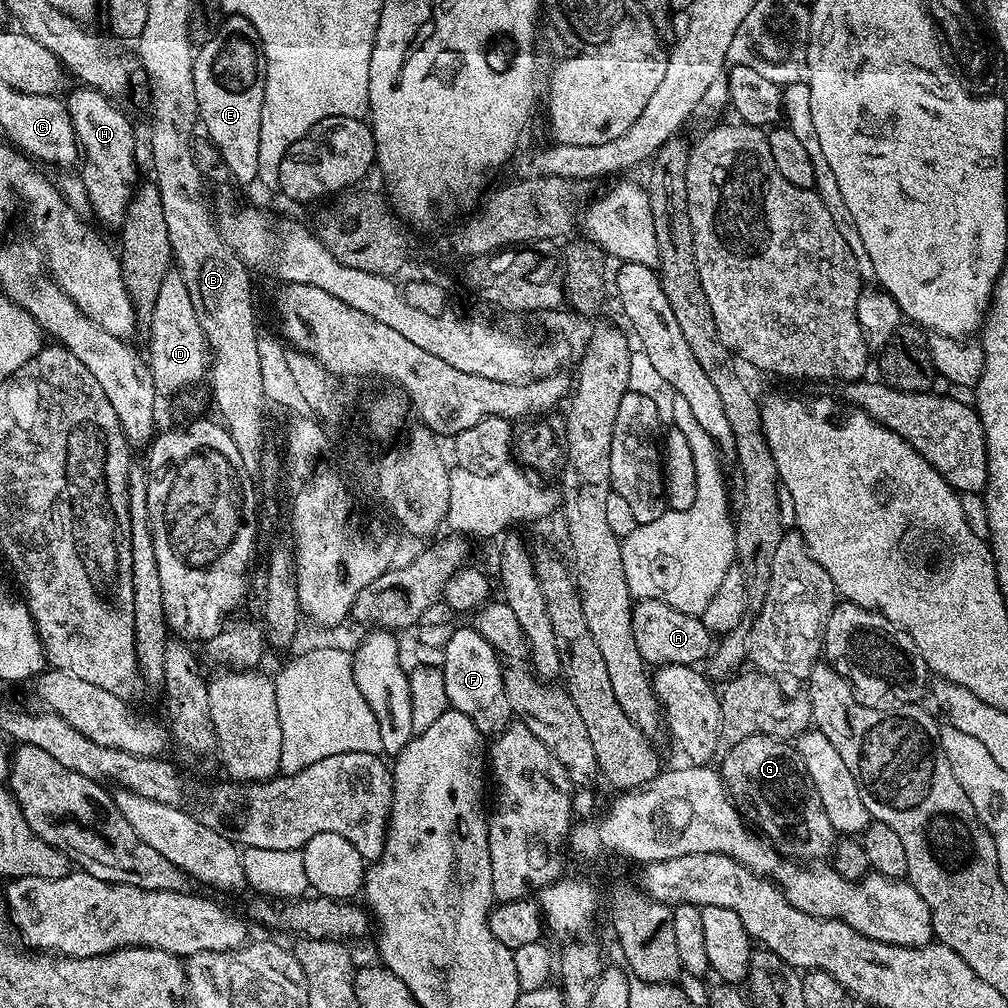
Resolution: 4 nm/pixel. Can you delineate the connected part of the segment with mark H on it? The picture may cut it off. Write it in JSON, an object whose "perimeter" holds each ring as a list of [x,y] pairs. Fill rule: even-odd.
{"perimeter":[[[87,86],[74,88],[67,93],[66,107],[76,131],[76,142],[80,146],[83,163],[88,163],[88,168],[92,171],[83,177],[91,211],[104,224],[123,225],[132,193],[138,187],[136,136],[132,133],[132,124],[116,109],[119,107],[101,92]]]}

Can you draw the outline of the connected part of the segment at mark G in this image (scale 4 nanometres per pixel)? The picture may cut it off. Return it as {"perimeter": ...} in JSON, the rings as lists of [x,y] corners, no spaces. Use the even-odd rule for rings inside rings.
{"perimeter":[[[747,736],[738,742],[730,751],[723,753],[718,771],[724,778],[728,795],[736,801],[741,813],[759,831],[765,840],[775,846],[777,852],[785,858],[797,862],[820,862],[831,857],[836,847],[838,833],[830,826],[830,817],[822,806],[822,798],[818,798],[818,790],[814,790],[814,782],[810,782],[810,774],[806,774],[806,766],[800,760],[800,753],[787,739],[774,736]]]}

